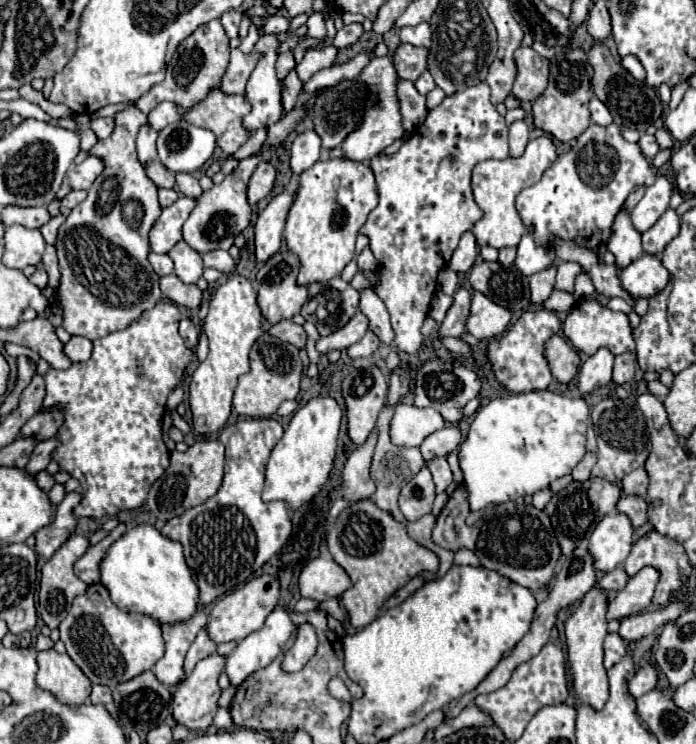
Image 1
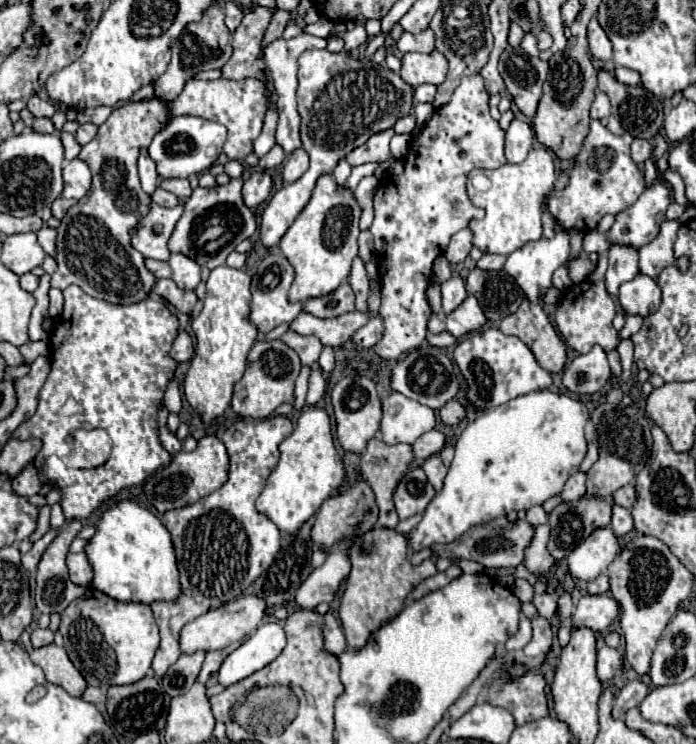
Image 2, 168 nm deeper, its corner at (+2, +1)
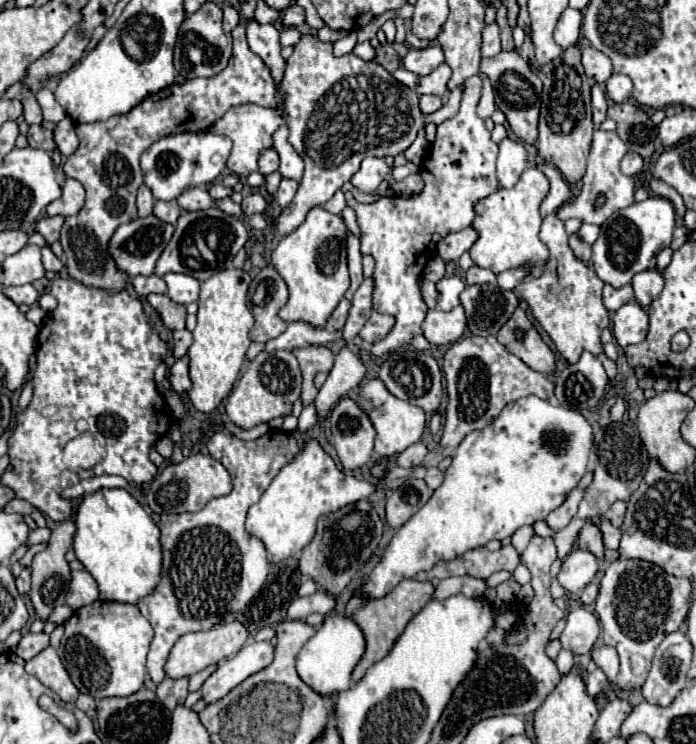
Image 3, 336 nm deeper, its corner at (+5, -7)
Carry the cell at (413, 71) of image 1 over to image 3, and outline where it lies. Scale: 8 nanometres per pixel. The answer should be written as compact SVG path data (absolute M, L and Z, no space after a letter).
M441 64L435 72L431 72L427 78L419 78L417 92L419 94L435 94L439 98L447 96L447 82L451 76L451 68L447 64Z

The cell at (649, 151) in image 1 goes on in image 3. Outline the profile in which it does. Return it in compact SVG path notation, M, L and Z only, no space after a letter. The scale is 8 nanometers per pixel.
M627 152L625 158L621 160L621 172L627 174L627 176L637 174L641 168L643 168L643 158L639 154L635 154L635 152Z

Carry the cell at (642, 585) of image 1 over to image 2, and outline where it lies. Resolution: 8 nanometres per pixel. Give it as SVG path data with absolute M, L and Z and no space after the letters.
M610 594L600 596L584 596L576 604L576 610L572 614L572 628L578 626L590 626L594 632L606 630L612 620L616 620L620 614L620 604Z

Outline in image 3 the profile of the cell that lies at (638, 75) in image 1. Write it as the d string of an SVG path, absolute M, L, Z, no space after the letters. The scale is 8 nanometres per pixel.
M611 74L611 78L605 82L605 86L607 86L607 96L615 104L631 100L633 86L631 86L631 78L627 78L625 74Z

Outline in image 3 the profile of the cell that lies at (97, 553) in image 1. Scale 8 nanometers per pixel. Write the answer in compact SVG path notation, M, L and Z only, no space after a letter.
M87 570L73 572L73 580L67 592L67 600L65 600L67 606L73 610L79 610L95 600L99 600L99 586L95 578Z

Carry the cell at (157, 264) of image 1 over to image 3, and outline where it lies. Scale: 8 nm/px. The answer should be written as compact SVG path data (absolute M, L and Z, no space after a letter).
M151 274L151 276L135 276L131 280L135 292L139 296L149 296L149 294L165 294L167 290L167 284L163 282L163 278Z

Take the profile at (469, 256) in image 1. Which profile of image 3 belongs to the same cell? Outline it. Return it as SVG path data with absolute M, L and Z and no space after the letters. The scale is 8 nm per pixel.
M467 226L459 232L447 234L439 244L437 244L437 254L445 262L457 262L465 250L469 250L477 240L477 230L473 226Z

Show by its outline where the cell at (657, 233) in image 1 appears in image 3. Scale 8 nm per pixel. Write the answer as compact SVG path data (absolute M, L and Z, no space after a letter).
M657 268L645 270L643 274L637 274L633 278L633 290L635 290L635 302L643 310L647 310L663 290L663 276L657 272Z

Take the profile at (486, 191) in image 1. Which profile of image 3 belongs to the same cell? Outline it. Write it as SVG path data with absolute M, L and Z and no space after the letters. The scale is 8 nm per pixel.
M529 166L523 172L521 180L511 190L499 188L495 194L491 194L491 198L479 200L475 206L477 216L473 220L479 238L469 250L471 260L481 268L491 270L493 274L501 274L511 268L529 268L529 274L533 278L539 278L549 260L549 250L537 236L541 226L539 206L547 192L549 192L547 176L541 170Z

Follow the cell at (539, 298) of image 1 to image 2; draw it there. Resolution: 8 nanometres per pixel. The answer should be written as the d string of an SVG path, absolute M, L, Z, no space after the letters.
M524 300L520 308L500 322L504 334L514 334L524 340L534 352L538 364L548 372L562 372L566 366L566 344L556 334L542 306Z

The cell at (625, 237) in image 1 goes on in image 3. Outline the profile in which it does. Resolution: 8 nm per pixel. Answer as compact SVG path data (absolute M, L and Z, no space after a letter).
M611 286L603 288L603 304L609 312L619 310L623 304L633 300L633 288L631 286L623 286L619 290L611 290Z

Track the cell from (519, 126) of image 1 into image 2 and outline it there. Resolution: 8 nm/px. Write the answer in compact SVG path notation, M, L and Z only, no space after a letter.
M512 120L510 128L506 130L506 160L512 164L520 164L530 152L532 142L534 142L532 126L522 120Z

